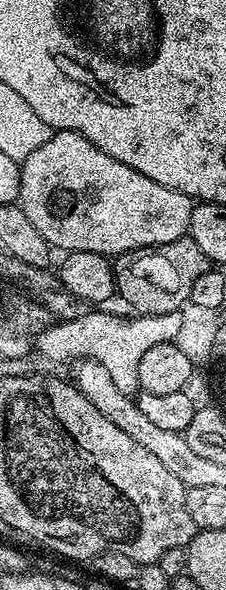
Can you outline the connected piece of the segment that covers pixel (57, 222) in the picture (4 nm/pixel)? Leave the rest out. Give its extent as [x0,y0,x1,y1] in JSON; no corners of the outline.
[18,130,193,256]

